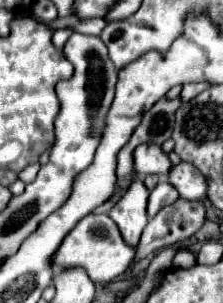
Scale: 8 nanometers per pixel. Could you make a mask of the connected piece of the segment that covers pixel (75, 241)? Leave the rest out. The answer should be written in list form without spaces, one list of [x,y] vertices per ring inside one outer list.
[[[89,214],[85,216],[63,240],[59,246],[59,252],[51,258],[51,266],[55,270],[69,270],[69,268],[83,268],[87,276],[93,280],[93,284],[111,282],[117,276],[121,276],[127,266],[131,264],[135,256],[135,248],[127,246],[119,234],[119,228],[113,224],[113,220],[107,214]]]

